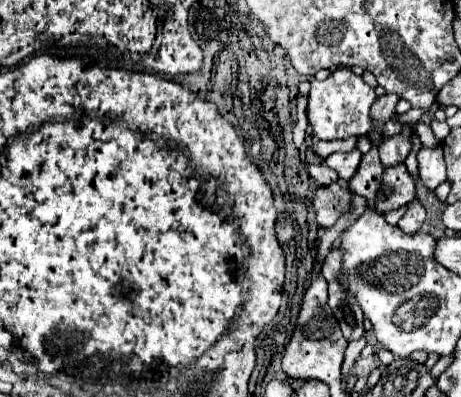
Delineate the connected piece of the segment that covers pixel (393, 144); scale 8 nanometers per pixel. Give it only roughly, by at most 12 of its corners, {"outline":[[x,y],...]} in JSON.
{"outline":[[416,108],[398,116],[402,130],[384,138],[384,166],[406,160],[412,150],[412,124],[422,118]]}

